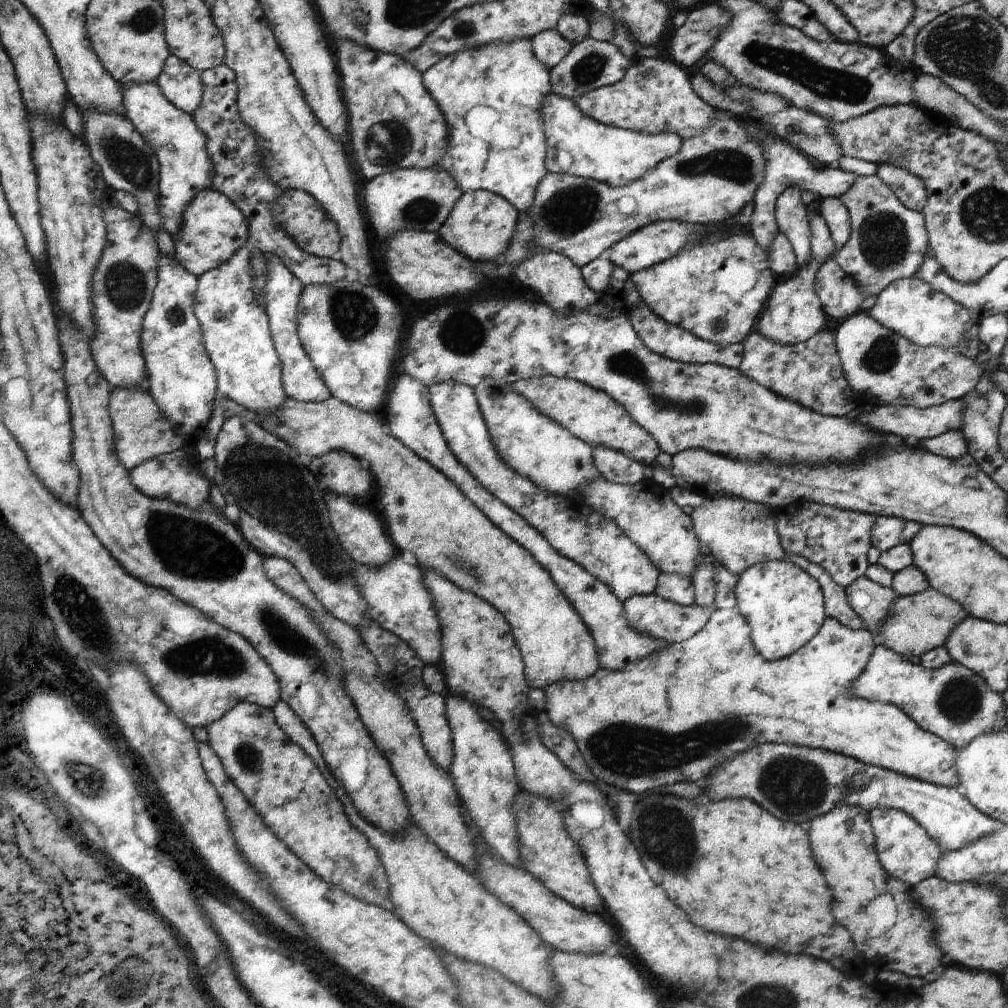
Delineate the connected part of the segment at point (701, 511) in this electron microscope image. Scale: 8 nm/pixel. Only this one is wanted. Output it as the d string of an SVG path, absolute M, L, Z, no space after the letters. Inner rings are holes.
M706 497L699 506L687 510L695 536L708 548L730 573L740 575L746 568L757 563L786 559L781 550L773 517L773 509L735 497Z

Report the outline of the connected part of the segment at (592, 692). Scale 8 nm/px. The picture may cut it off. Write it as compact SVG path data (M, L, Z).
M736 607L730 609L713 609L705 626L687 640L671 643L658 653L652 653L636 663L627 665L620 671L607 670L599 667L589 678L580 681L559 681L542 688L544 694L544 712L547 714L550 724L555 728L568 732L577 744L584 763L599 782L612 786L617 790L628 791L632 794L645 794L651 789L657 789L665 785L675 783L695 782L710 772L711 768L718 765L722 760L728 759L732 754L749 750L761 742L783 742L783 744L797 744L797 746L809 746L831 750L832 753L842 754L868 765L875 765L911 778L922 780L937 786L959 788L958 774L955 770L954 749L942 738L932 735L926 730L921 730L902 710L896 706L858 699L850 694L850 684L863 670L869 656L875 646L871 633L867 628L861 630L849 630L839 624L835 619L825 617L817 634L802 646L799 650L776 661L763 660L755 652L749 638L750 628L745 619L739 614Z

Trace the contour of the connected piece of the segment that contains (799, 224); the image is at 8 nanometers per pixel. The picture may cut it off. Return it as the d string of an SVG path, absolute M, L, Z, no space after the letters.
M788 186L774 204L778 232L790 242L797 266L803 266L810 260L808 215L799 199L800 193L798 188Z

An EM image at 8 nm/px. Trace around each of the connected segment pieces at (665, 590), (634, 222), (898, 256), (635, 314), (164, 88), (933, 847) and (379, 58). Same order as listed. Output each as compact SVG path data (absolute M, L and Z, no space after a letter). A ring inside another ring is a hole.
M658 573L653 593L679 606L693 605L694 590L691 581L685 575Z
M716 110L716 117L701 134L683 139L677 154L658 162L653 170L628 185L613 188L593 179L545 173L534 188L531 206L518 212L501 264L471 262L483 279L499 280L509 276L532 247L562 254L581 268L608 246L652 222L713 225L739 216L742 206L752 202L763 173L760 142L751 138L731 113Z
M877 175L856 176L855 182L838 199L847 209L850 231L849 238L832 260L852 278L859 292L872 300L890 282L915 276L928 248L921 212L903 206Z
M639 303L637 306L634 306L633 309L626 310L625 312L635 334L638 334L641 342L643 342L651 352L684 363L696 365L713 363L726 366L730 369L737 369L741 362L742 346L740 343L721 346L698 339L690 332L661 320L661 318L655 316L643 303Z
M169 55L163 61L161 72L154 83L175 108L190 115L201 100L199 75L198 70L175 55Z
M878 806L868 811L878 861L886 873L909 886L933 876L940 855L938 846L927 836L923 827L904 811Z
M336 39L335 44L337 48L336 70L340 77L339 87L348 120L347 134L351 138L351 144L359 144L359 146L353 146L353 156L357 160L357 166L363 178L375 178L381 173L405 167L414 169L435 167L447 152L450 136L443 115L422 85L421 73L397 55L375 52L351 41Z

